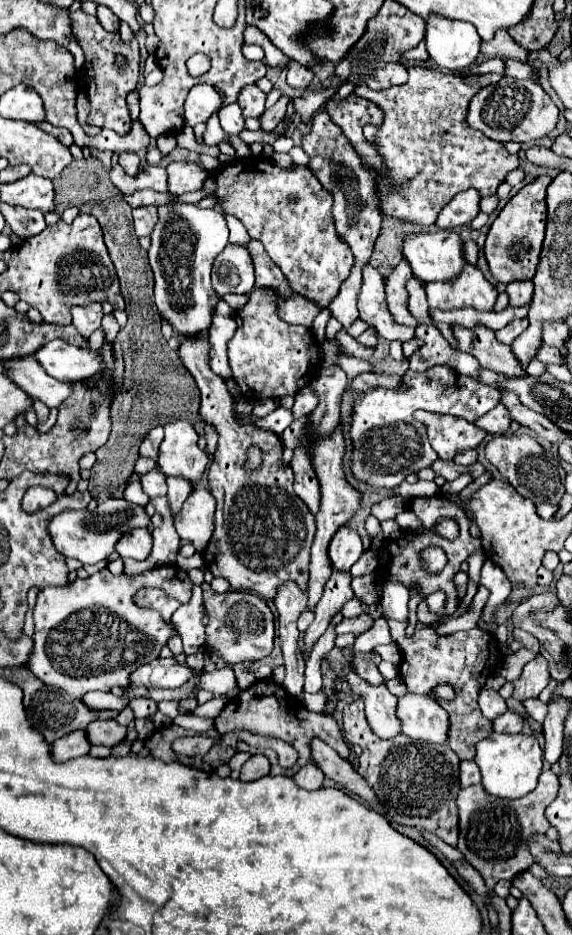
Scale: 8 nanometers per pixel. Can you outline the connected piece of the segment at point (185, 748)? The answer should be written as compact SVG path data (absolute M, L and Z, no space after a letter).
M192 735L192 737L180 737L172 743L172 749L182 755L206 755L214 747L214 739L206 735Z

